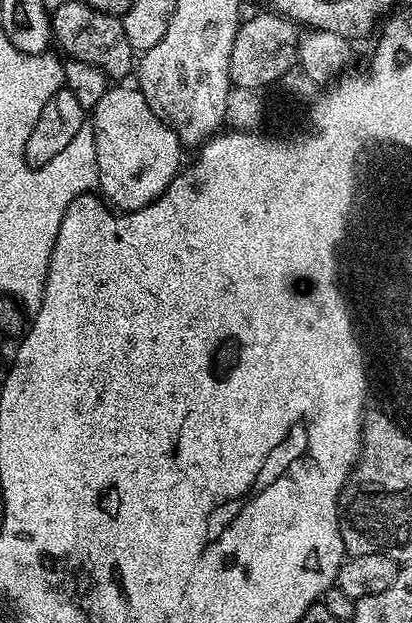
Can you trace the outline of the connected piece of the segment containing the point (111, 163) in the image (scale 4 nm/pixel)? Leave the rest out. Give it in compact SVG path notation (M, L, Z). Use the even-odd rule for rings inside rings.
M109 87L91 110L90 128L98 163L98 189L103 200L117 210L131 211L154 203L181 172L180 136L169 127L167 121L154 115L139 88Z

